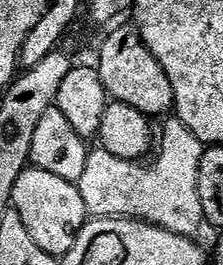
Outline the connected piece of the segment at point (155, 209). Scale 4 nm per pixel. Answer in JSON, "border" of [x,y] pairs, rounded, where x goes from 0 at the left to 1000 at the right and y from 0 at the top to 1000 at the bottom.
{"border":[[[771,453],[735,483],[731,555],[713,566],[695,626],[565,611],[525,589],[489,589],[489,574],[453,558],[413,562],[381,604],[381,649],[363,649],[363,679],[345,694],[395,811],[435,823],[614,823],[632,838],[682,838],[691,853],[717,853],[780,883],[888,887],[888,868],[919,853],[892,736],[892,638],[915,562],[915,540],[798,453]]]}

